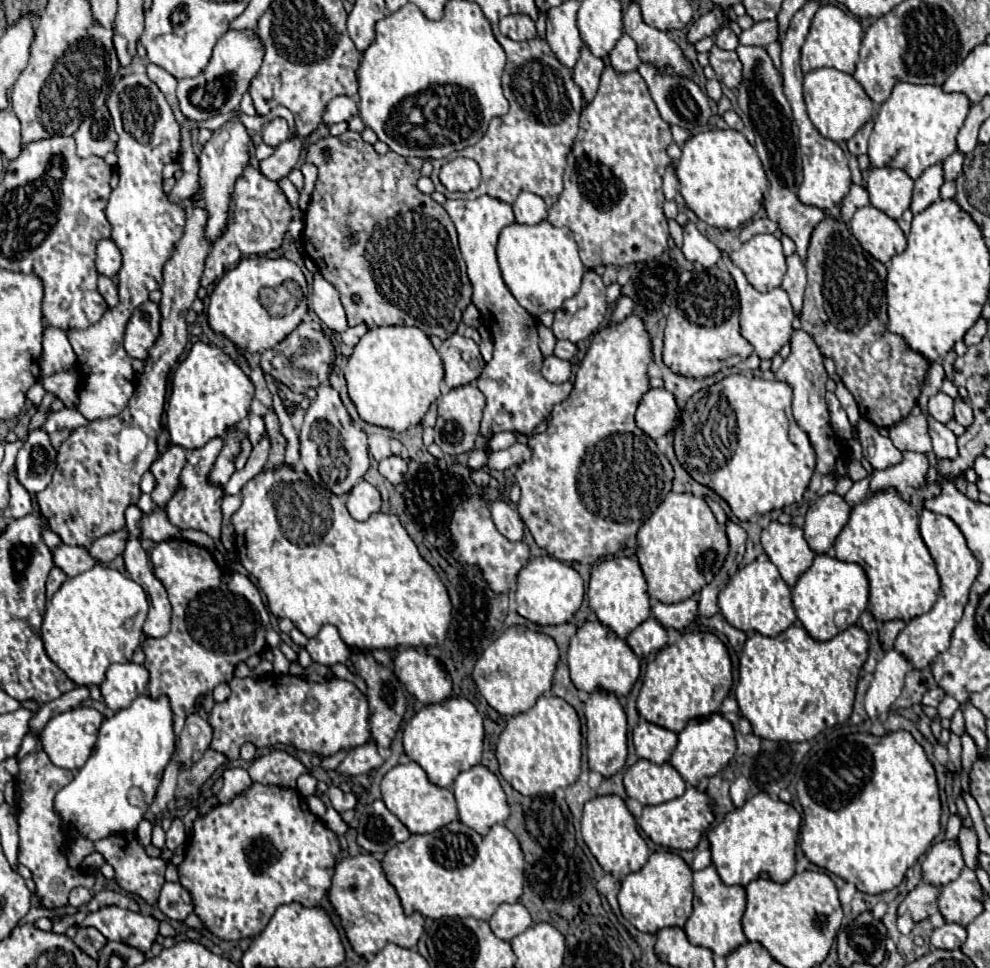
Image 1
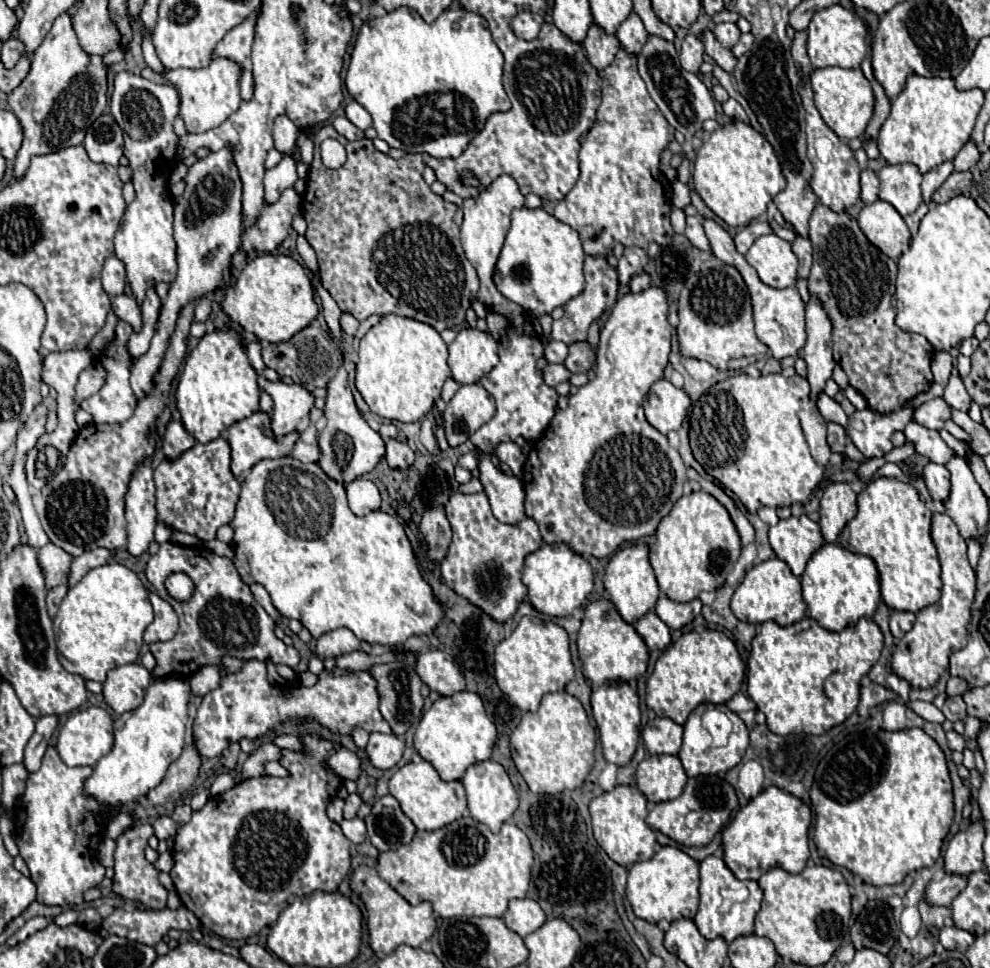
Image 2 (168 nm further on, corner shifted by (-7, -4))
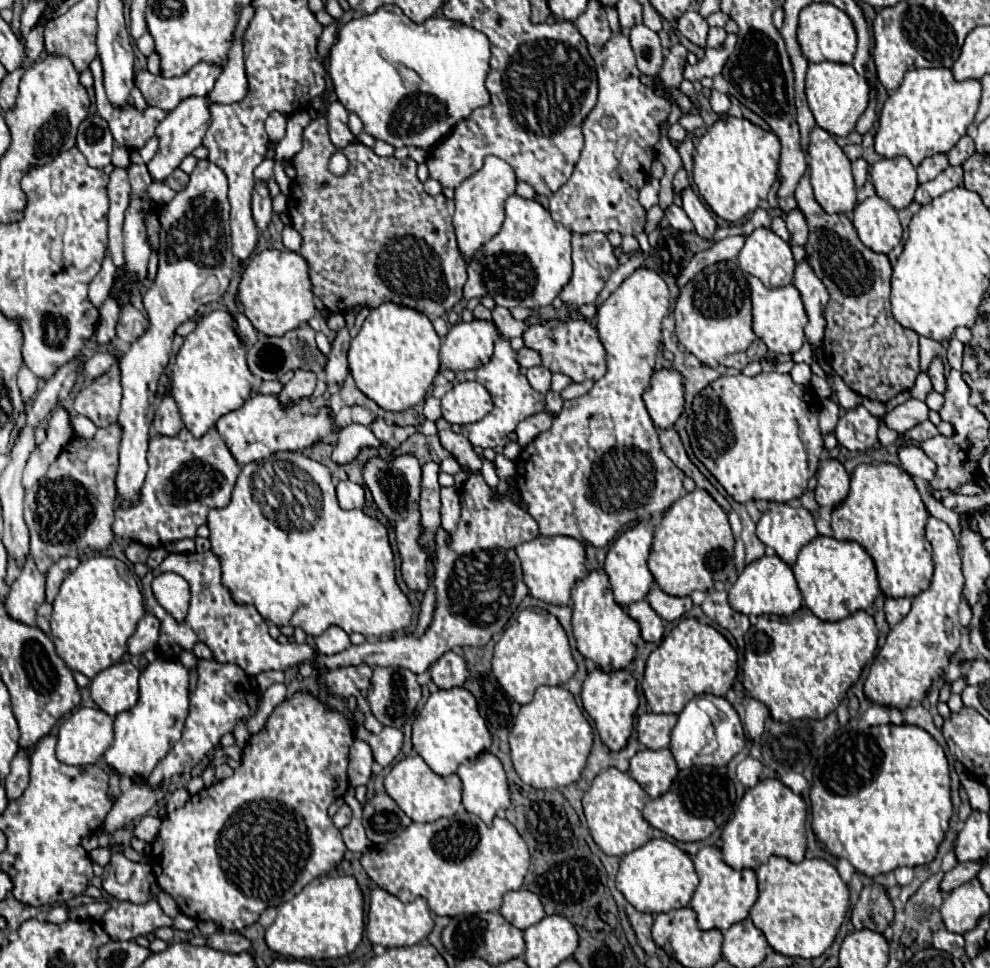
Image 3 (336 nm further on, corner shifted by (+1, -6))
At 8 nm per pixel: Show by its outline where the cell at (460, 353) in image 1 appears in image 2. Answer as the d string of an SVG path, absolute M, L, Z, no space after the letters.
M464 328L448 346L448 366L460 384L478 382L498 364L498 342L478 328Z

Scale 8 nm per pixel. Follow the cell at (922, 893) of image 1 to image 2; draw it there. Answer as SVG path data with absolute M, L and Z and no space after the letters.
M946 874L940 882L930 882L926 888L926 900L938 906L950 906L952 900L966 888L966 876Z

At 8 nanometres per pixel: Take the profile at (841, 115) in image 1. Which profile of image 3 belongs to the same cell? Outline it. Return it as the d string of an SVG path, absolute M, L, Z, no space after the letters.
M820 62L808 64L806 74L806 98L808 106L816 118L816 124L834 136L848 136L854 128L858 118L868 108L870 88L862 76L850 64L836 64L836 62Z

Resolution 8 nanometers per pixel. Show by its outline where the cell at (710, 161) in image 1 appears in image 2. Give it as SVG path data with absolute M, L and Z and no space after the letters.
M728 122L702 144L692 172L696 190L708 208L730 226L746 226L766 212L770 186L786 186L780 160L772 144L746 122Z

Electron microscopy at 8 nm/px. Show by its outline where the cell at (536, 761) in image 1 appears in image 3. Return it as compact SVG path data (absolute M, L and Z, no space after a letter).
M540 686L530 704L524 704L510 730L512 764L520 780L538 790L556 790L574 784L592 748L592 728L574 696L560 686Z

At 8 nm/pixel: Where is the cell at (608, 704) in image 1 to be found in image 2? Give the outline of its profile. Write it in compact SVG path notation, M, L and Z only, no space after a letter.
M628 682L602 684L602 686L594 688L592 714L594 714L594 720L598 724L604 758L616 766L628 764L636 752L638 734L640 734L640 698L638 698L636 690Z

